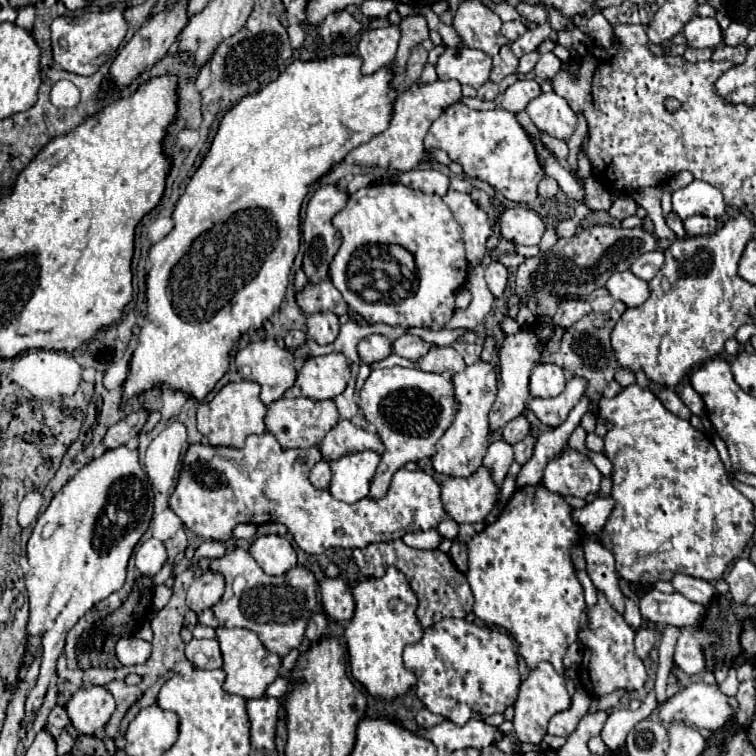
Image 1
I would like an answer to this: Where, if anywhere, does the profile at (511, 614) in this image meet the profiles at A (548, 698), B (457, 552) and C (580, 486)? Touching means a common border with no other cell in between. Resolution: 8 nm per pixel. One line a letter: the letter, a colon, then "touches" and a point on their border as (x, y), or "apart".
A: touches (553, 668)
B: touches (467, 559)
C: touches (551, 491)

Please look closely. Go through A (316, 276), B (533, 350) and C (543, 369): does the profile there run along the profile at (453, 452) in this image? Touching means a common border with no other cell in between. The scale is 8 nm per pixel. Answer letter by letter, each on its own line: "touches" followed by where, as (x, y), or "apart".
A: apart
B: touches (495, 398)
C: apart

